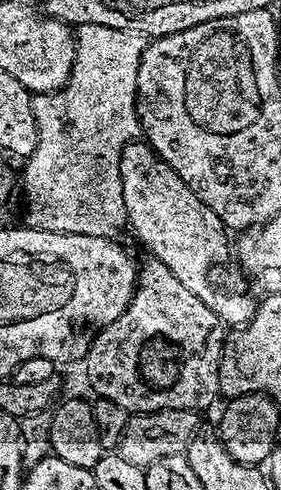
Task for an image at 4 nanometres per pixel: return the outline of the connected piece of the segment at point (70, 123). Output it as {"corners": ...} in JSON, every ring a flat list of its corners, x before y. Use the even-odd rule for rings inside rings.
{"corners":[[93,23,79,24,74,34,76,56,68,83,59,91,32,96,38,141,24,167,24,199,28,208,24,211,23,222,47,231,82,233,86,237,107,239,115,236,115,231,125,230,128,221,126,205,122,201,120,158,125,145,141,134,136,116,136,82,146,39,133,31,119,31]]}

